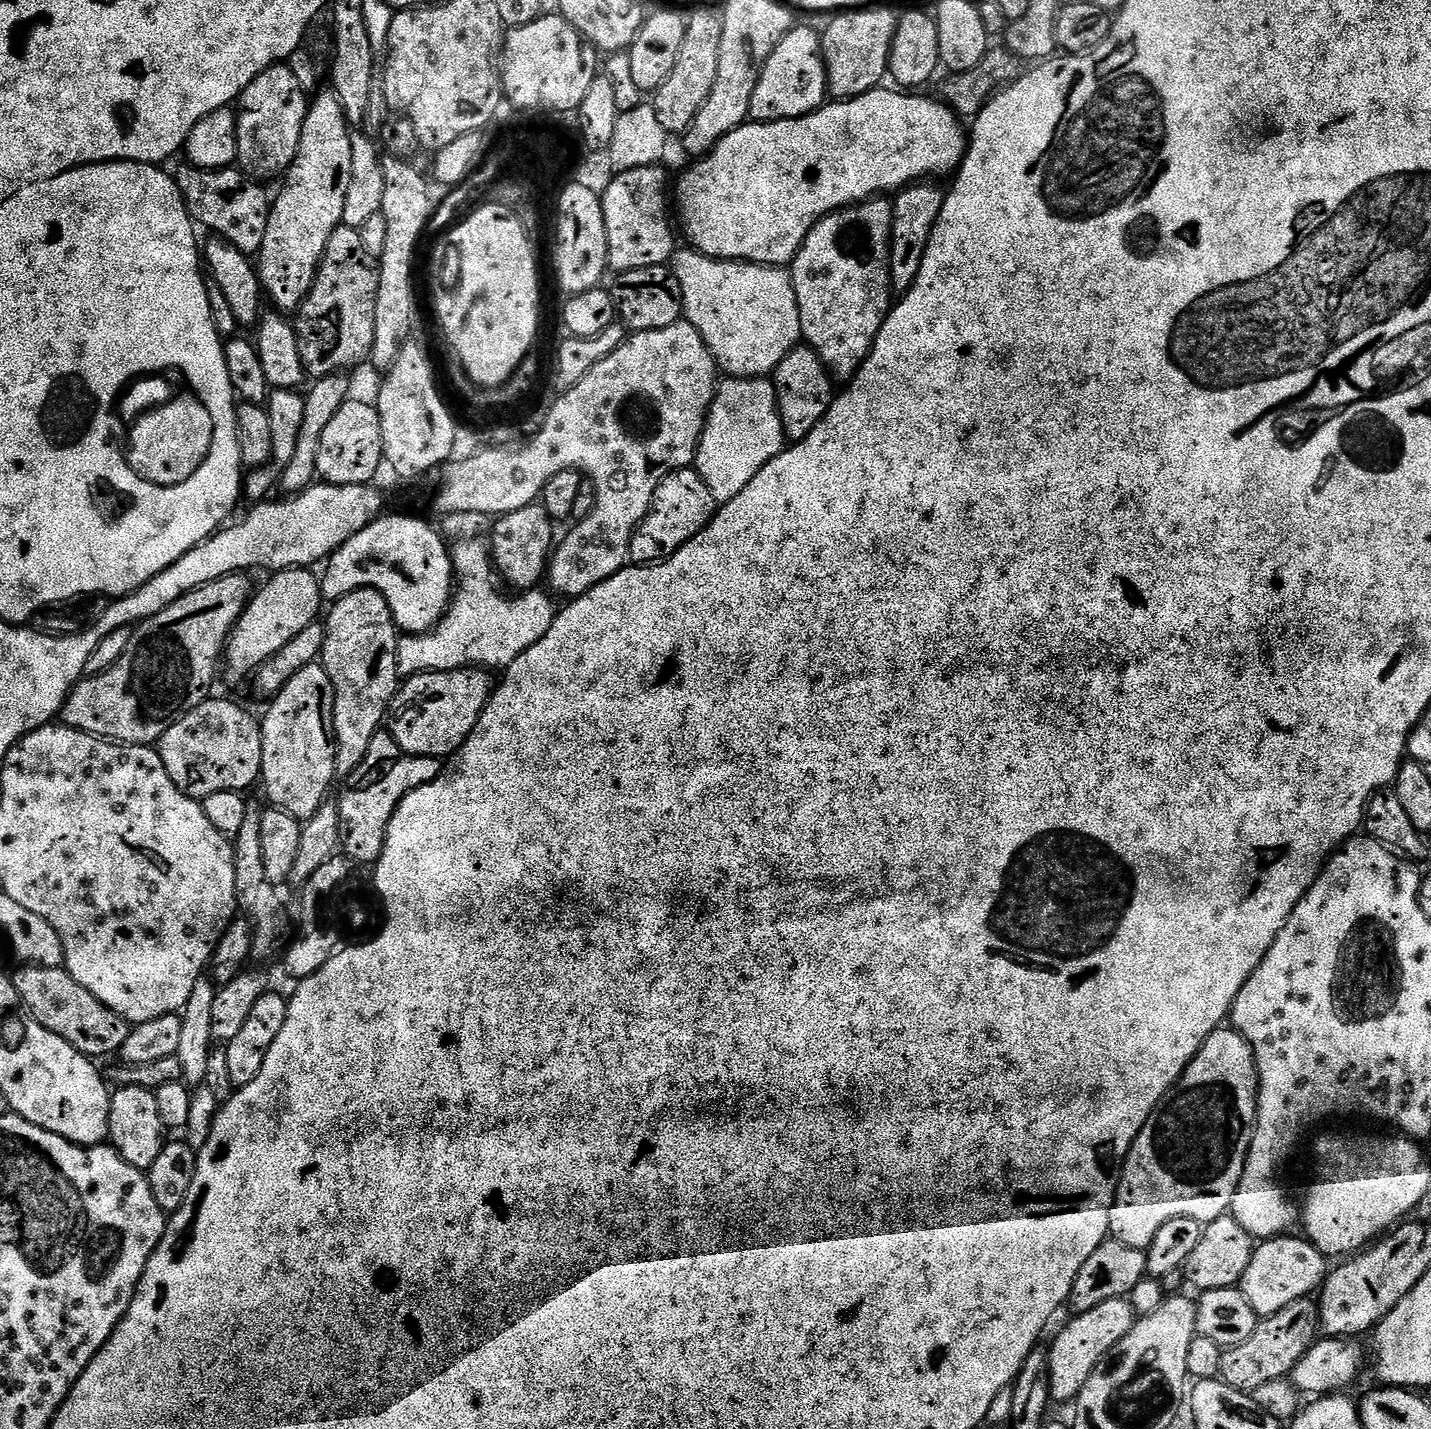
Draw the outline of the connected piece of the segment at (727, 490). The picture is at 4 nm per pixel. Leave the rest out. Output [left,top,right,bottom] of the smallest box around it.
[694,378,786,505]

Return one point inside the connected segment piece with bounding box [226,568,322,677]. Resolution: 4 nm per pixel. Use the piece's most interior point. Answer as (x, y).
(290, 602)

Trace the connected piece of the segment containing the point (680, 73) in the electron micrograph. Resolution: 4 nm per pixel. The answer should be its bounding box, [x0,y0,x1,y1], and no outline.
[650,8,724,134]

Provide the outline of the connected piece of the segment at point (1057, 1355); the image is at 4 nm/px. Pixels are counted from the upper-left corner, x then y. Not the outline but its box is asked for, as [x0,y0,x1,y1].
[1048,1298,1138,1402]

